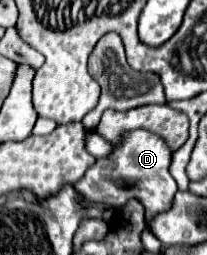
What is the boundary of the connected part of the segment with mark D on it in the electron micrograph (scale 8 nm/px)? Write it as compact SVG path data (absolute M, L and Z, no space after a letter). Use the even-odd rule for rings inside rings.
M132 130L112 146L112 152L106 158L98 158L86 170L86 174L76 182L76 190L90 202L102 202L116 208L122 208L128 200L138 200L146 208L146 218L152 218L170 206L170 198L174 198L178 190L176 180L168 170L170 162L172 152L158 134L148 130Z

